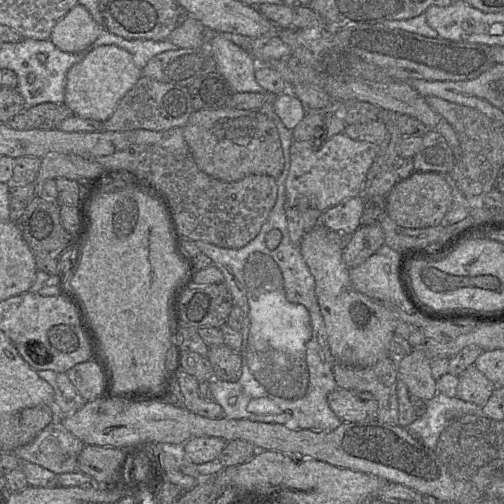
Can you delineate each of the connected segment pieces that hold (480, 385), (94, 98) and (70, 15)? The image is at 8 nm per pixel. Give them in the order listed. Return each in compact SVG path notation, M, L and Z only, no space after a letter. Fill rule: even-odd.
M474 365L467 367L458 377L457 397L478 407L488 401L496 387Z
M115 45L96 47L68 70L64 104L75 116L104 122L113 114L118 102L141 76L142 70L136 66L128 51Z
M77 4L54 26L49 40L63 52L81 52L98 38L103 29L83 5Z

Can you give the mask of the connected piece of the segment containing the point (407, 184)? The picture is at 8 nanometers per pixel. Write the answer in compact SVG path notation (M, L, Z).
M417 171L404 182L395 183L386 195L386 213L398 225L406 228L425 228L440 224L451 204L451 187L437 171Z

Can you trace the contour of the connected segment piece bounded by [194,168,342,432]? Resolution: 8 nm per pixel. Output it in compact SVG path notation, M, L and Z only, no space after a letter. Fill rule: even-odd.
M289 169L282 171L282 178L276 179L278 187L276 203L258 235L248 244L240 249L230 249L204 241L194 241L200 251L222 272L234 305L242 310L244 318L240 379L236 382L213 379L209 385L214 401L222 407L224 417L227 419L282 424L292 430L329 432L342 423L328 405L328 395L338 388L333 375L335 358L329 347L324 319L316 298L314 277L300 253L299 245L292 242L288 233L285 182ZM273 229L281 232L282 239L276 248L269 249L265 239L268 232Z

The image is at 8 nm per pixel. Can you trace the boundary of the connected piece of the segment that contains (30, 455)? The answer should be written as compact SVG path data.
M59 420L48 424L31 442L12 454L50 470L55 474L77 470L77 459L85 444L69 432Z

